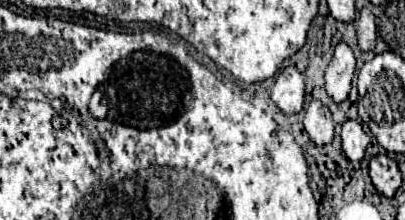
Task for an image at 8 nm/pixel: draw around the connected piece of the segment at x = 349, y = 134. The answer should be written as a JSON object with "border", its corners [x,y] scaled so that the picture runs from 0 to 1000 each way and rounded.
{"border":[[[854,550],[844,568],[844,677],[864,732],[889,732],[904,695],[914,623],[899,605],[884,550]]]}

